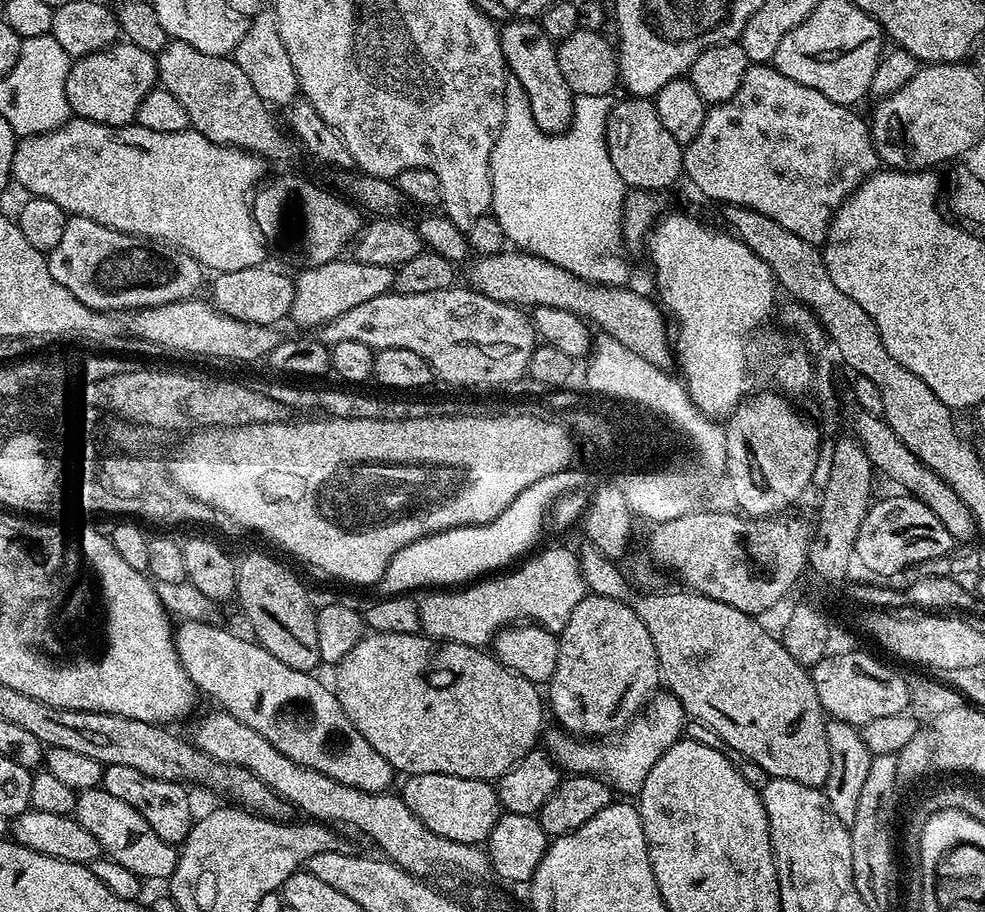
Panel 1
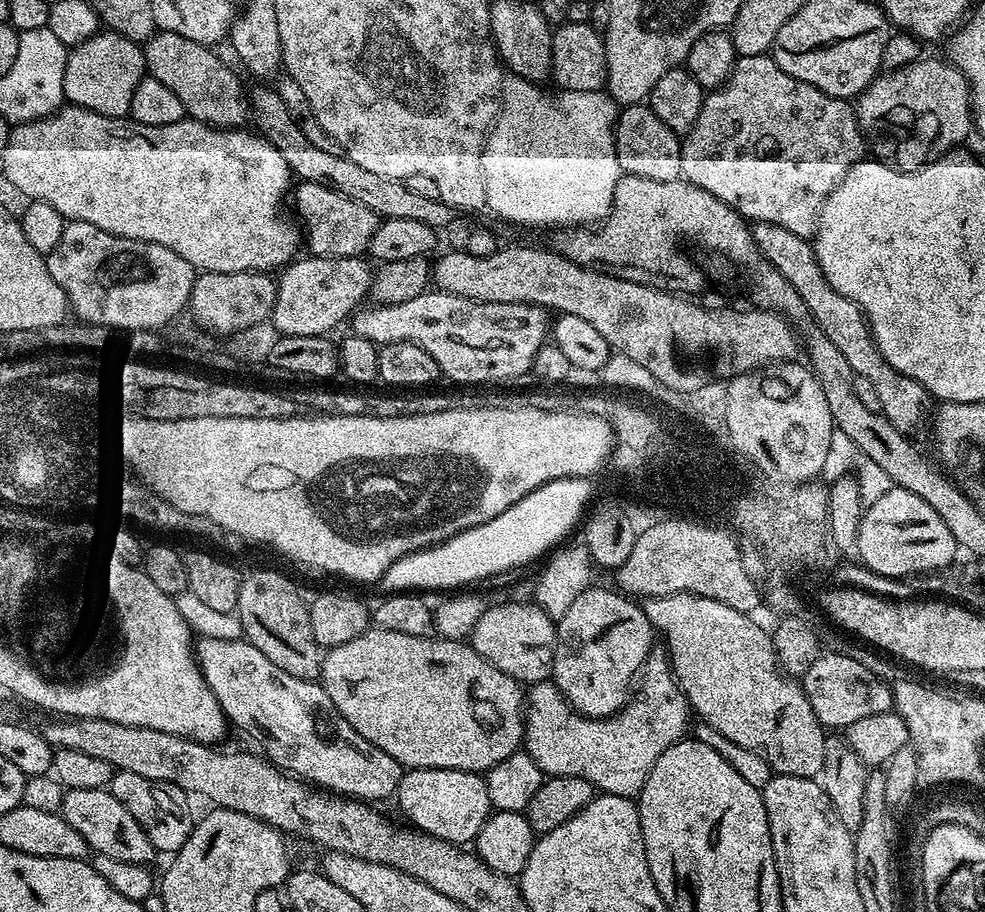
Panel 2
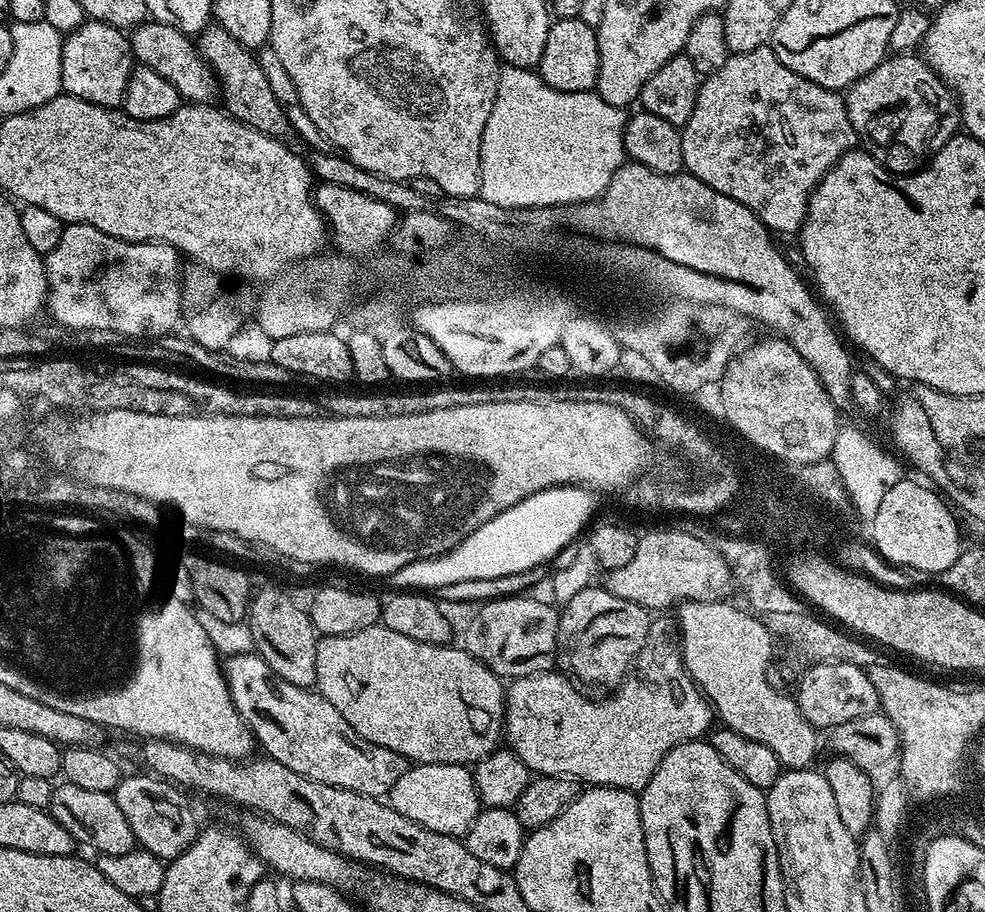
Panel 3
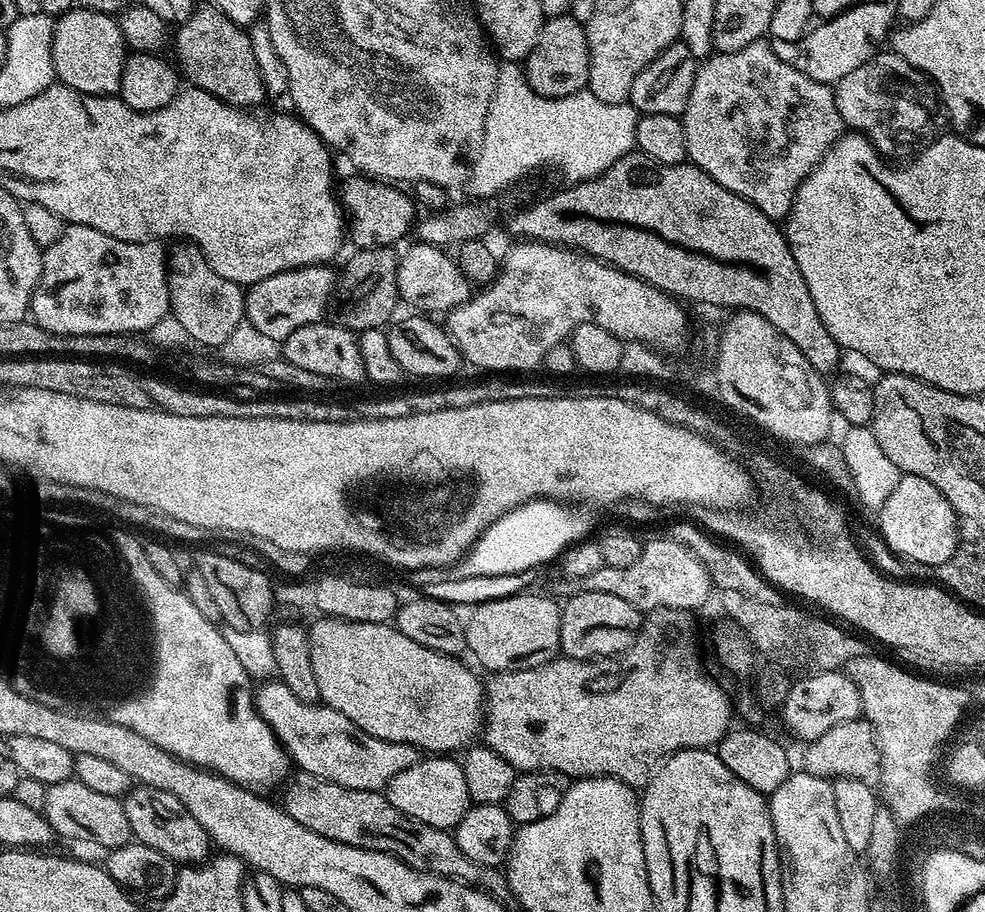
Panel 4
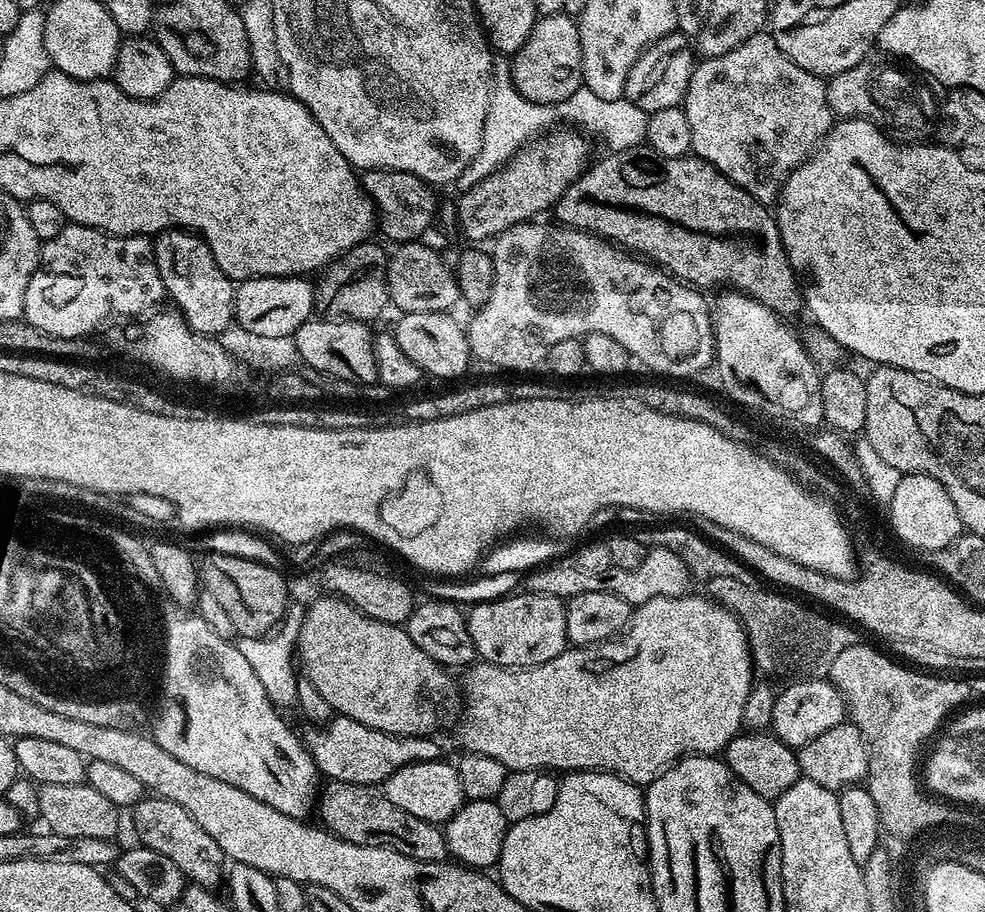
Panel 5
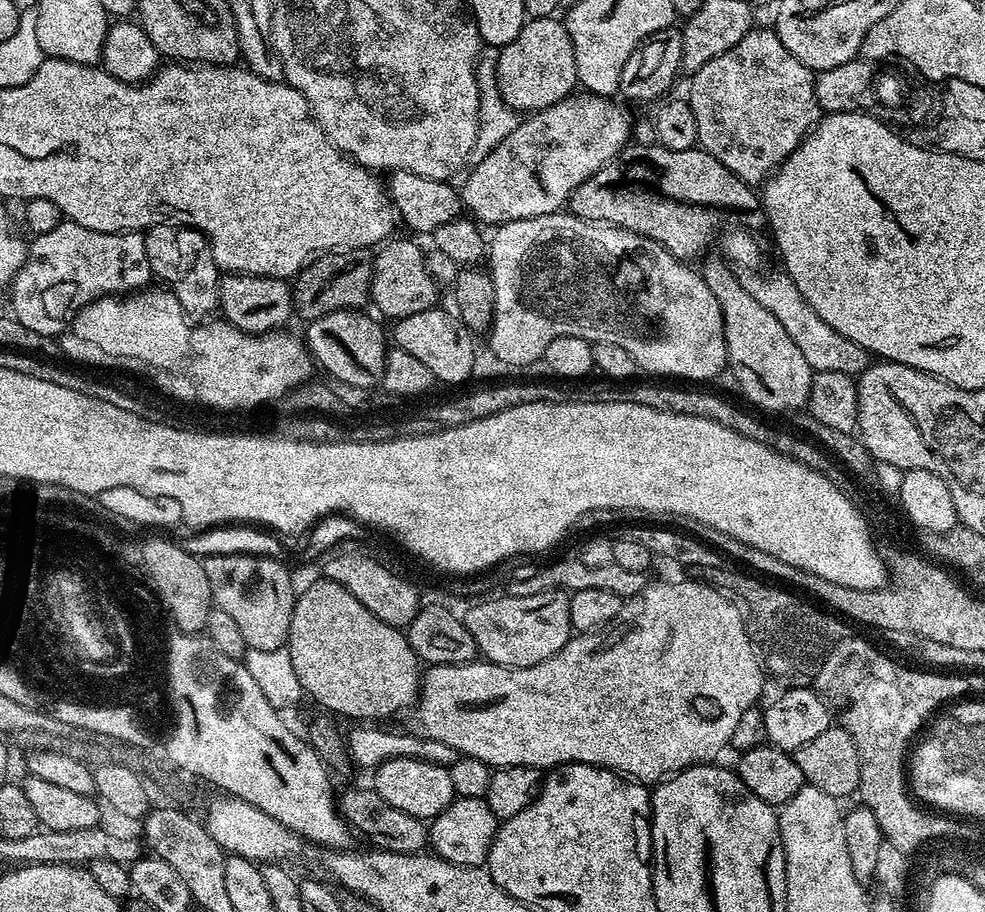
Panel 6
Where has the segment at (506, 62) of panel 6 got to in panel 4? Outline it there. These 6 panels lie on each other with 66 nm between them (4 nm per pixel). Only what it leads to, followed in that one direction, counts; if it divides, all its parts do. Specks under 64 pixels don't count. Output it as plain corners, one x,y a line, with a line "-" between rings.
569,14
545,19
544,28
540,31
540,43
534,46
527,60
523,61
524,77
538,94
562,98
587,89
590,74
588,34
585,25
581,21
579,24
574,17

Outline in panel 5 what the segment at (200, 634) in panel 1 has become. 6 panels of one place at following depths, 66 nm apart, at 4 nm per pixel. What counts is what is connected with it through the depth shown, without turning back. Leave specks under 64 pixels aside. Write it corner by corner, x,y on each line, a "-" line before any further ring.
336,714
323,726
312,726
307,729
308,733
303,733
302,739
307,747
308,753
316,763
317,773
329,781
341,780
351,784
370,784
373,786
383,785
385,780
394,774
394,770
402,770
402,766
407,764
417,764
418,762
430,762
441,759
440,748
435,744
432,736
395,736
386,734
382,730
374,730
370,726
362,726
362,722
354,722
354,718

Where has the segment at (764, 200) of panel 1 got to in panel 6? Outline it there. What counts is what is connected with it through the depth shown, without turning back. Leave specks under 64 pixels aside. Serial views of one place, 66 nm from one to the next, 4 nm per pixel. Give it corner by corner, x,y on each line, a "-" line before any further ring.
753,27
752,31
746,34
746,38
742,38
742,42
738,42
738,46
730,46
730,50
726,50
726,54
718,54
718,58
714,58
714,62
706,62
706,66
691,73
690,80
692,80
692,85
688,88
686,99
690,110
694,110
694,118
698,122
699,147
703,148
705,152
714,154
714,158
718,158
718,162
722,162
722,166
726,166
726,170
738,174
738,178
742,178
742,182
753,186
763,185
781,164
786,163
788,156
794,154
794,150
804,141
805,136
822,119
822,109
818,106
816,97
816,76
811,68
798,62
798,58
794,58
794,54
790,54
790,50
786,50
786,46
782,46
782,42
771,27

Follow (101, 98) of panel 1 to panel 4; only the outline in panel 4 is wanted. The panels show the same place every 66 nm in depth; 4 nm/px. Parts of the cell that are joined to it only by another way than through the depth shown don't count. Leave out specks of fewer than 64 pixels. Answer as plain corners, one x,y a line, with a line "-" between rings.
77,6
55,17
52,57
59,83
91,96
117,95
126,59
126,45
117,17

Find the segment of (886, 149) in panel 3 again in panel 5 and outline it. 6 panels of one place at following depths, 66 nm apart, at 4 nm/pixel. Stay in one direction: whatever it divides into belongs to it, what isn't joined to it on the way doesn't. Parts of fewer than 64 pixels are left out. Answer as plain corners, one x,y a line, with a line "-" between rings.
872,54
858,66
842,70
842,74
827,81
826,102
836,118
859,118
871,120
880,125
895,141
902,144
915,144
929,139
932,132
932,111
937,111
938,104
932,101
928,92
923,92
906,73
887,55

